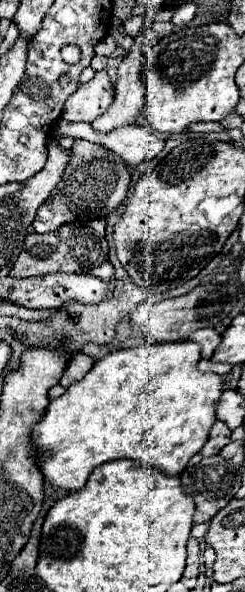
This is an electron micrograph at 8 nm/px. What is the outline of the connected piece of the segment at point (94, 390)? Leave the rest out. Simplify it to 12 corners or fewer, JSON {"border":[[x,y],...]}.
{"border":[[201,346],[115,350],[33,430],[43,476],[83,488],[131,458],[181,474],[225,378]]}

